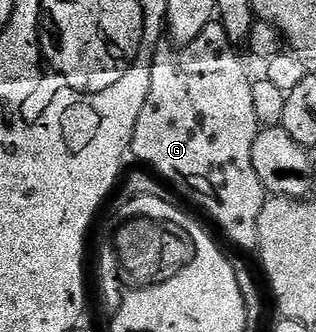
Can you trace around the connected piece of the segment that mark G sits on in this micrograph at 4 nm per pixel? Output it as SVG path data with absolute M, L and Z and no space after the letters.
M219 21L208 23L194 41L177 47L167 46L161 46L152 57L150 93L146 105L142 105L142 113L138 113L138 125L134 125L131 158L155 172L165 184L173 183L224 230L225 237L234 246L255 248L258 213L262 213L266 192L252 164L254 141L262 130L258 117L254 117L253 80L248 79L236 56L237 50L228 42Z

